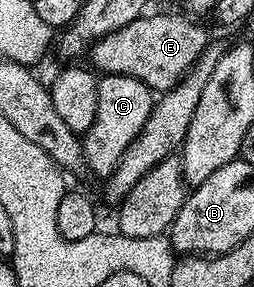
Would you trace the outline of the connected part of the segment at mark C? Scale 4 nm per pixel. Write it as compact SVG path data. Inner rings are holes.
M103 75L98 82L98 109L96 110L96 118L92 122L92 126L81 137L82 157L86 159L86 168L89 171L94 171L99 178L111 176L120 162L124 150L128 150L128 146L132 146L134 139L144 130L144 126L152 114L155 103L155 93L151 92L150 87L144 82L140 82L131 76Z

